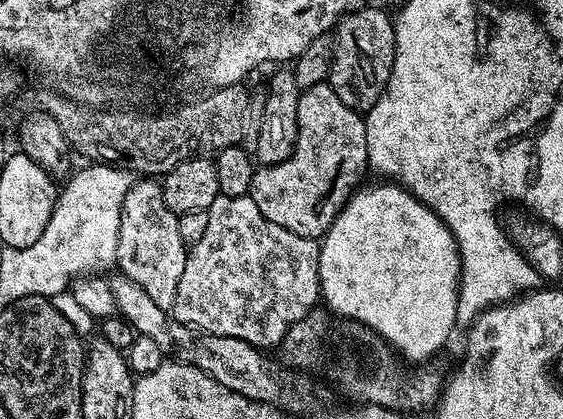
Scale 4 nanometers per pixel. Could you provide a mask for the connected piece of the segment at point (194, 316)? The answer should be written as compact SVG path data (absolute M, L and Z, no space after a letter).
M249 194L242 197L218 195L212 206L206 209L204 219L206 225L198 241L189 245L184 274L180 274L180 286L176 286L176 302L172 309L174 319L190 328L197 328L199 332L240 338L259 350L277 349L288 329L307 315L314 303L319 303L319 241L292 234L292 230L284 230L284 226L268 222Z

